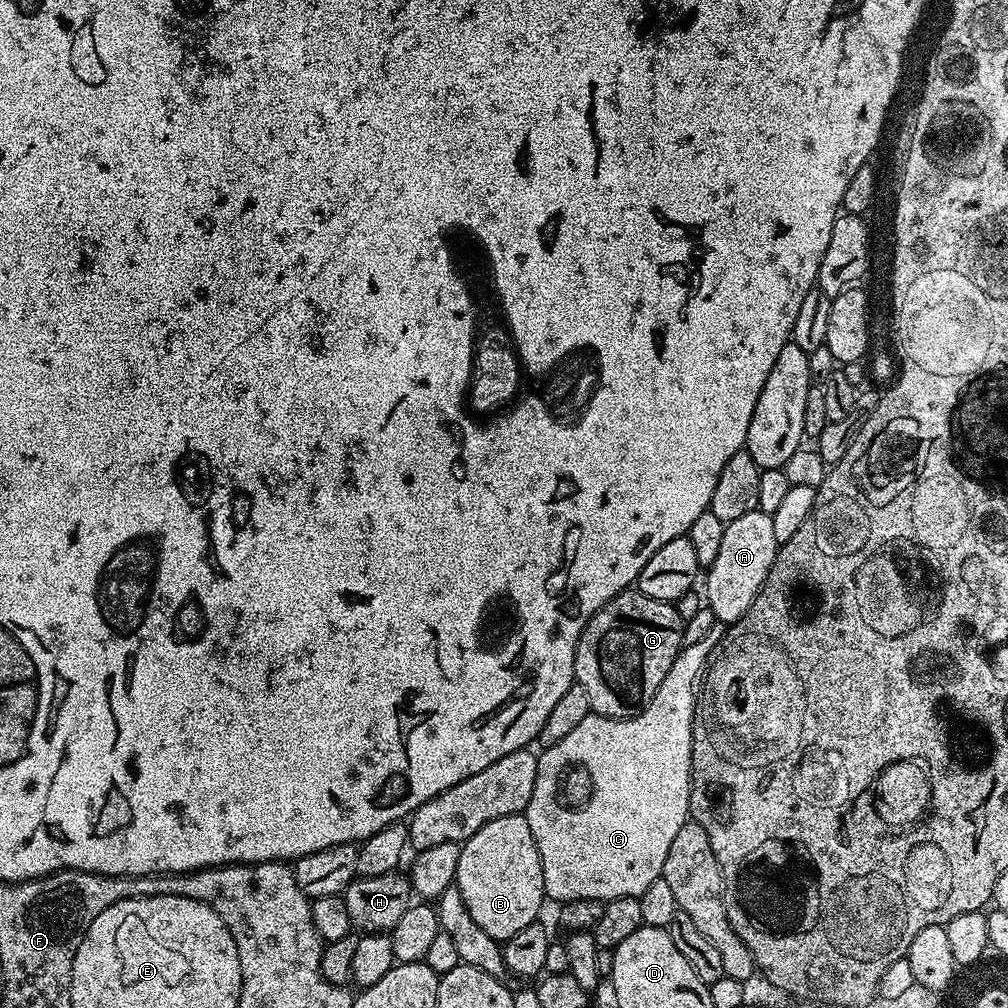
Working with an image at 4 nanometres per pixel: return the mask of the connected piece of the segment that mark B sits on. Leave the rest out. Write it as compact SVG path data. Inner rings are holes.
M522 814L494 818L494 822L486 822L478 834L463 841L460 844L455 886L461 892L471 917L497 942L514 938L518 930L526 930L526 926L537 923L539 916L536 915L539 914L540 907L546 904L546 897L542 882L542 862L534 834L530 834L530 822L526 822Z

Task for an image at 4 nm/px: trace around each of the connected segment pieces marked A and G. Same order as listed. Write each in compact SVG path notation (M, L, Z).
M757 510L750 514L742 514L742 518L734 518L734 522L724 525L718 558L706 570L706 579L703 581L706 606L716 615L719 623L725 626L733 624L744 617L746 610L750 610L754 598L760 593L770 574L777 547L774 522L767 512Z
M638 590L619 592L599 608L586 622L574 658L574 680L586 690L592 712L612 720L629 720L641 712L685 645L685 623L675 603L650 598Z

